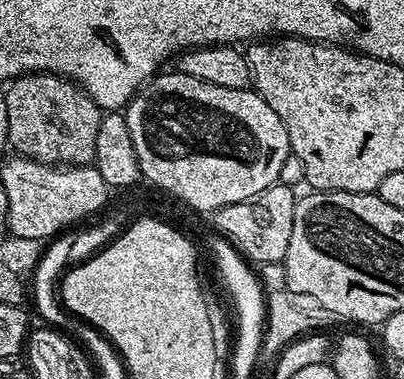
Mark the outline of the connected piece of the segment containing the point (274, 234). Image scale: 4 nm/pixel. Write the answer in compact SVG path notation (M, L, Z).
M267 186L261 194L245 202L230 204L211 215L215 233L243 254L249 263L283 263L286 248L290 248L290 232L294 232L294 208L297 195L291 186Z

